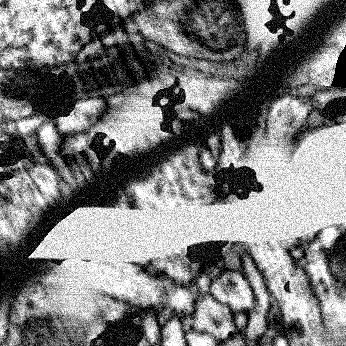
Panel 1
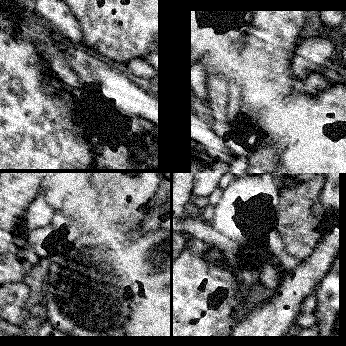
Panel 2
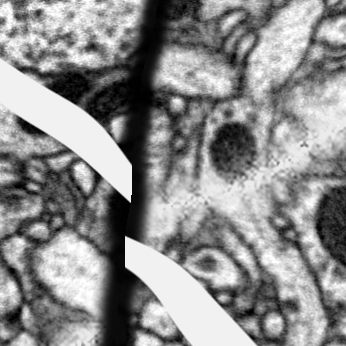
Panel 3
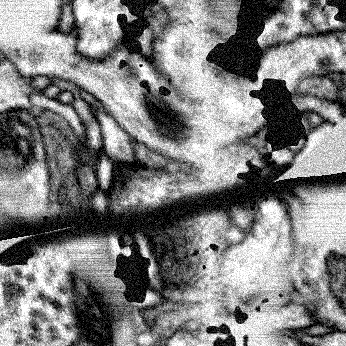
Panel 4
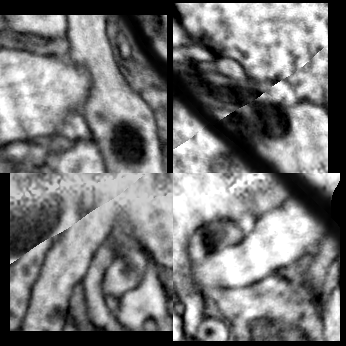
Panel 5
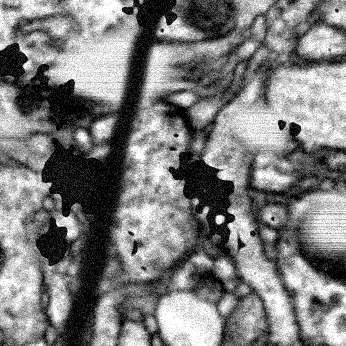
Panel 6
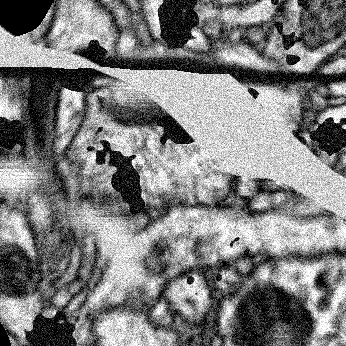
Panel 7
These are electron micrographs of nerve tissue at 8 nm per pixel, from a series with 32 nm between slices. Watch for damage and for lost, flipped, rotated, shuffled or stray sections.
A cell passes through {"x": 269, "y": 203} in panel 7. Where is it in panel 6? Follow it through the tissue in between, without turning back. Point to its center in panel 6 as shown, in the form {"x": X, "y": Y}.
{"x": 226, "y": 274}

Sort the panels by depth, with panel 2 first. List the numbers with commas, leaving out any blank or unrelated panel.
2, 6, 7, 4, 5, 1, 3

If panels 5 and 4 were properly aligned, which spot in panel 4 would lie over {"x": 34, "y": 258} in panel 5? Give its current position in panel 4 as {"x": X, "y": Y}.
{"x": 271, "y": 34}

